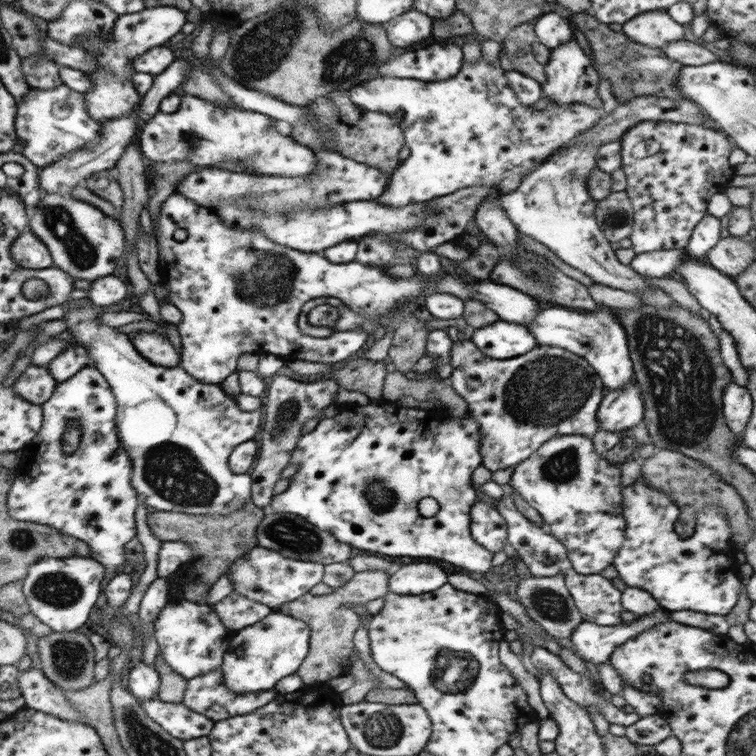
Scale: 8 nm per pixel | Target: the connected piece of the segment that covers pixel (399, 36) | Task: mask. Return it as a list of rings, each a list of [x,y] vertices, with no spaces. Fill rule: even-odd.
[[[410,10],[383,24],[387,38],[400,48],[410,48],[416,44],[430,42],[433,20],[418,10]]]

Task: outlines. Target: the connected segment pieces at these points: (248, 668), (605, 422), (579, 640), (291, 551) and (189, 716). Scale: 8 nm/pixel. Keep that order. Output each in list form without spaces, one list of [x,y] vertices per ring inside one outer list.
[[[272,610],[256,624],[235,632],[220,668],[226,686],[235,693],[267,691],[285,676],[294,674],[309,653],[311,630],[303,620]]]
[[[635,377],[626,386],[606,391],[597,410],[599,430],[624,432],[644,416],[644,403]]]
[[[657,610],[654,614],[637,617],[633,622],[621,622],[614,626],[602,626],[588,622],[580,623],[569,636],[576,648],[575,654],[583,661],[598,665],[608,662],[610,655],[627,640],[642,632],[671,620],[669,611]]]
[[[266,511],[262,522],[256,528],[257,546],[279,552],[282,556],[301,561],[318,561],[323,565],[332,563],[346,563],[357,551],[350,546],[336,540],[336,537],[326,531],[319,530],[302,516],[288,514],[288,512]]]
[[[156,695],[140,702],[145,713],[173,738],[181,741],[208,737],[215,721],[203,714],[190,710],[183,702],[162,702]]]

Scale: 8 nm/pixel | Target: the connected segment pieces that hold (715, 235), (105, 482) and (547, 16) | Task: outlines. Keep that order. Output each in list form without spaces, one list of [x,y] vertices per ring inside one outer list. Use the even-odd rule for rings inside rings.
[[[706,213],[692,231],[684,249],[685,256],[696,261],[707,261],[708,251],[712,251],[721,239],[720,232],[720,219]]]
[[[86,366],[82,370],[78,371],[72,378],[59,382],[55,389],[54,395],[48,400],[48,402],[41,405],[43,410],[43,421],[40,430],[36,433],[36,436],[26,445],[23,454],[25,454],[31,461],[33,467],[22,470],[22,472],[16,472],[14,478],[13,487],[9,492],[9,514],[10,517],[16,521],[22,521],[26,523],[42,524],[54,529],[58,529],[66,535],[79,538],[83,540],[91,548],[91,557],[99,560],[106,568],[106,581],[111,579],[114,575],[128,569],[125,562],[125,547],[132,545],[138,534],[138,528],[136,527],[136,510],[139,505],[138,497],[136,497],[136,491],[132,488],[130,478],[132,478],[132,461],[128,457],[122,447],[120,447],[119,438],[116,432],[115,414],[117,404],[113,395],[112,388],[110,388],[109,381],[102,376],[102,373],[96,367]],[[70,426],[80,427],[82,429],[82,436],[80,436],[80,446],[74,453],[66,454],[62,449],[64,444],[64,434]]]
[[[552,7],[534,22],[535,34],[543,46],[556,49],[574,40],[574,32],[565,18]]]

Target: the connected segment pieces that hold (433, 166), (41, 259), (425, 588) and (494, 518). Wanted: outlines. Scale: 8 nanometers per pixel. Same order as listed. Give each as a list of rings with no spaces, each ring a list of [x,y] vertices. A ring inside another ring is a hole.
[[[480,57],[476,62],[464,62],[458,74],[448,80],[426,82],[378,76],[357,84],[348,91],[351,102],[363,110],[396,116],[405,136],[405,145],[410,148],[409,157],[390,174],[385,191],[376,201],[398,208],[412,203],[424,203],[431,198],[446,196],[474,185],[498,185],[499,194],[512,192],[555,148],[569,144],[577,134],[605,117],[603,112],[582,102],[550,104],[542,111],[533,110],[534,104],[522,105],[515,90],[509,87],[505,70],[500,67],[500,63],[491,64]]]
[[[29,227],[15,240],[10,254],[21,267],[40,270],[53,266],[53,259],[47,247]]]
[[[430,561],[404,564],[389,575],[389,592],[396,595],[418,596],[438,590],[444,584],[447,584],[446,572]]]
[[[481,500],[474,503],[470,510],[470,532],[473,539],[492,554],[502,550],[508,537],[502,514]]]

